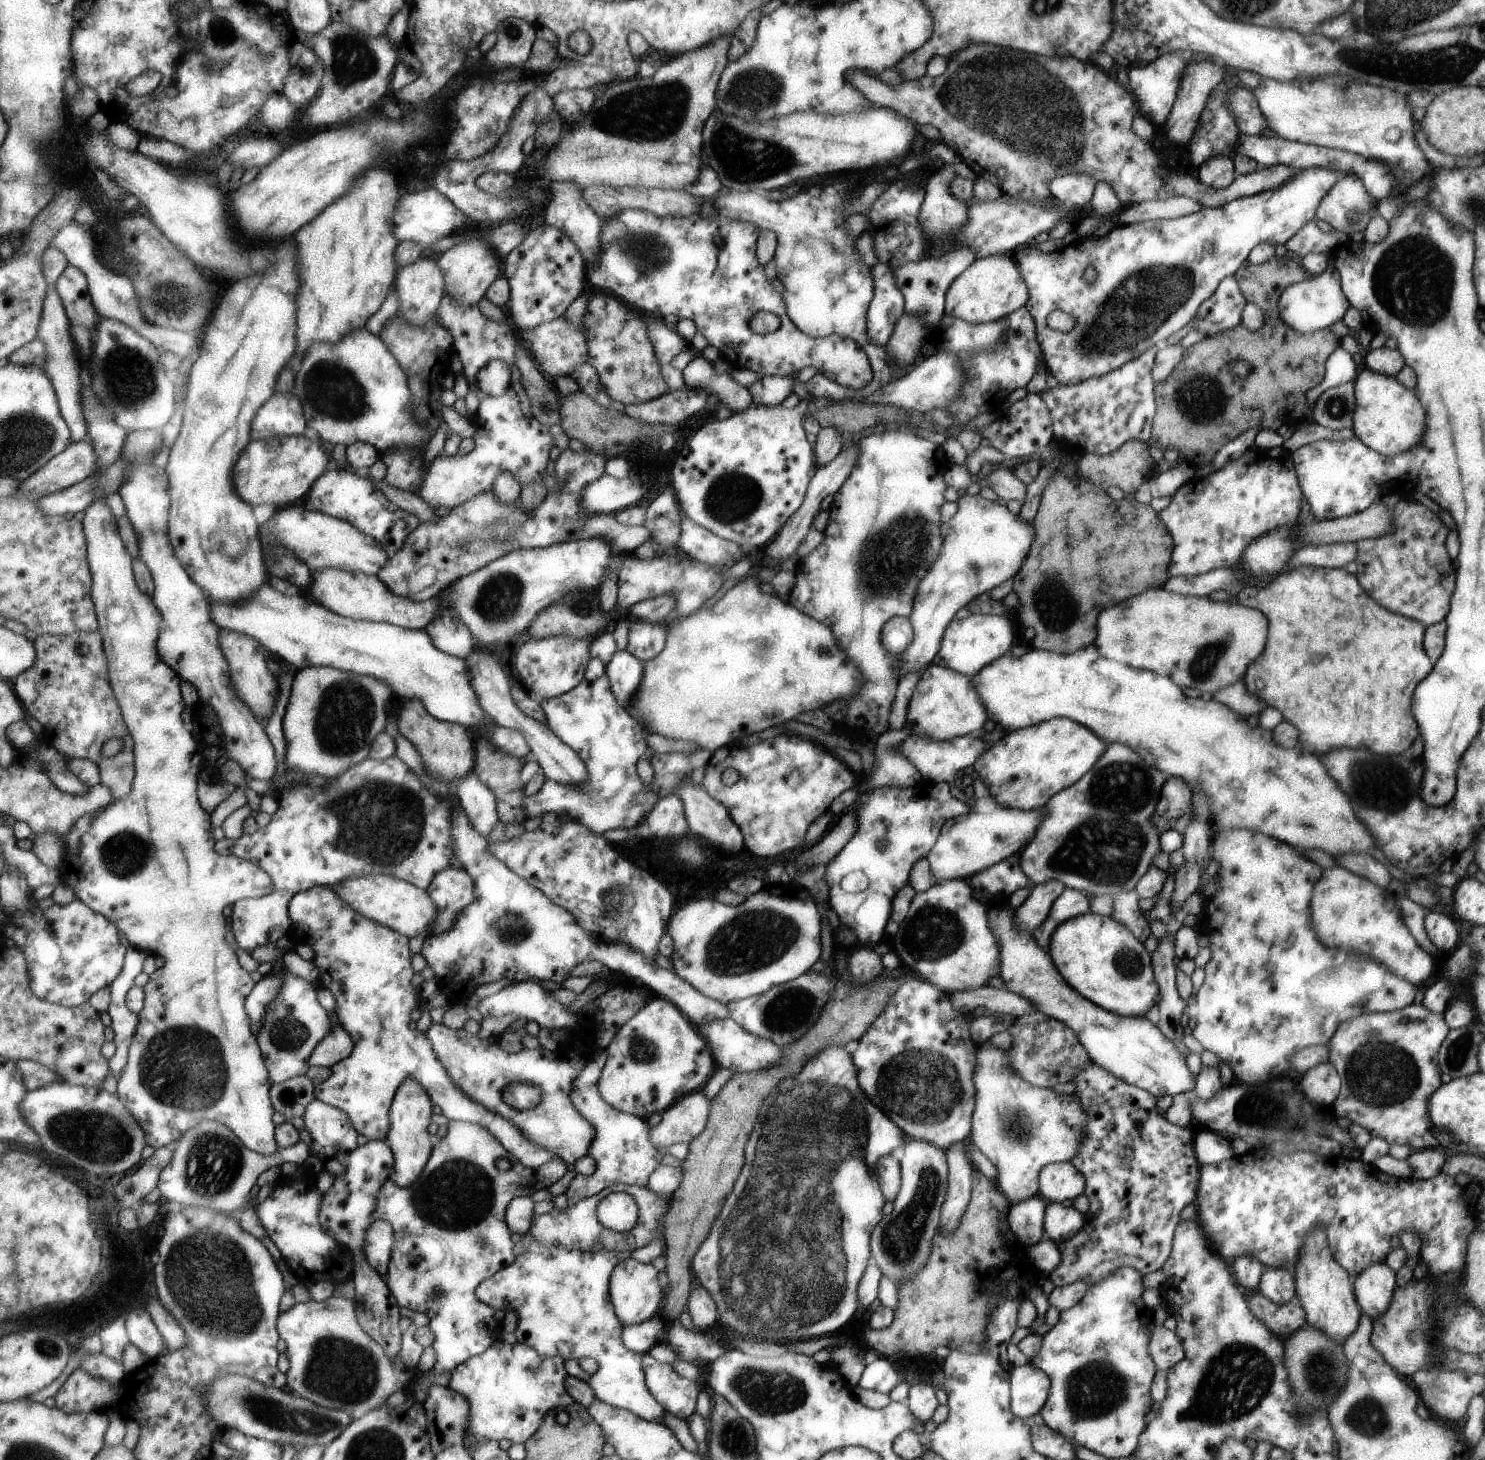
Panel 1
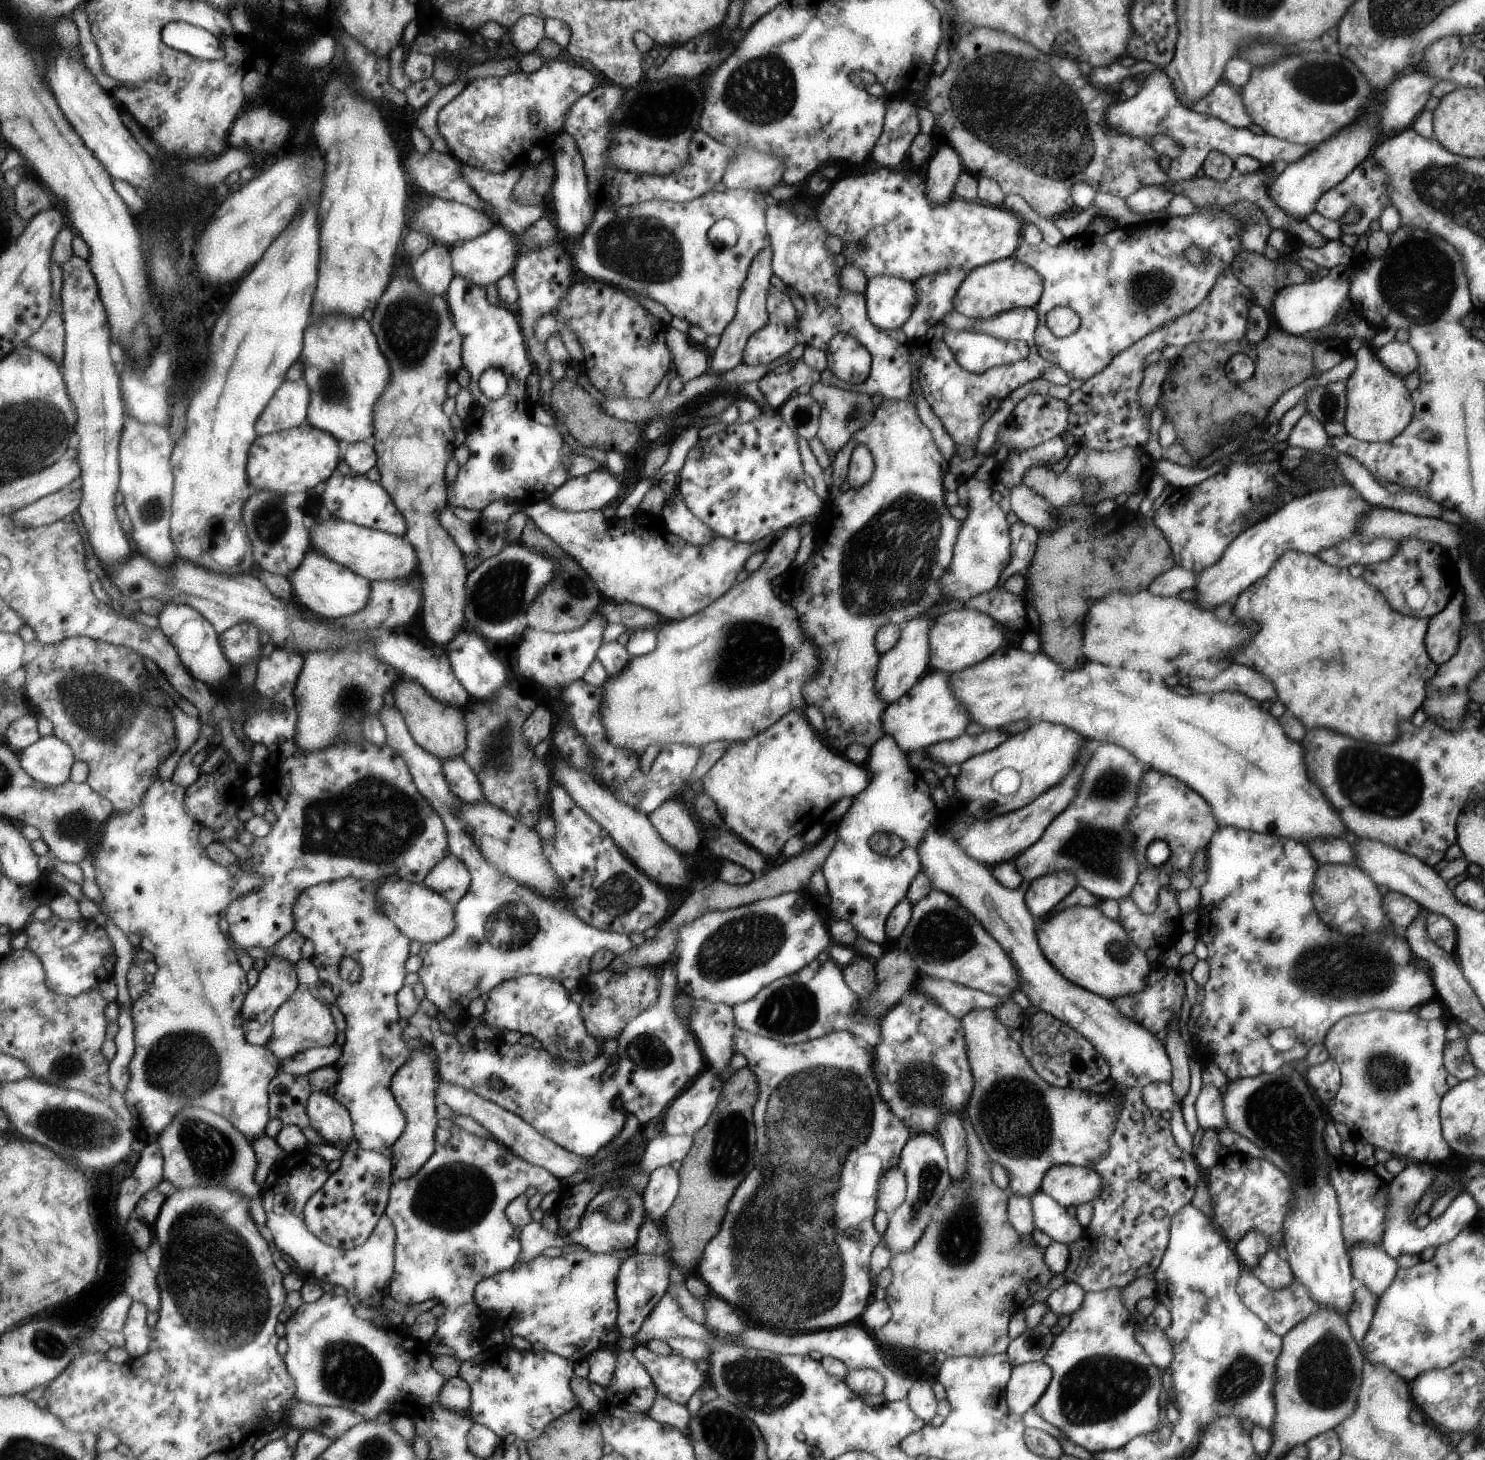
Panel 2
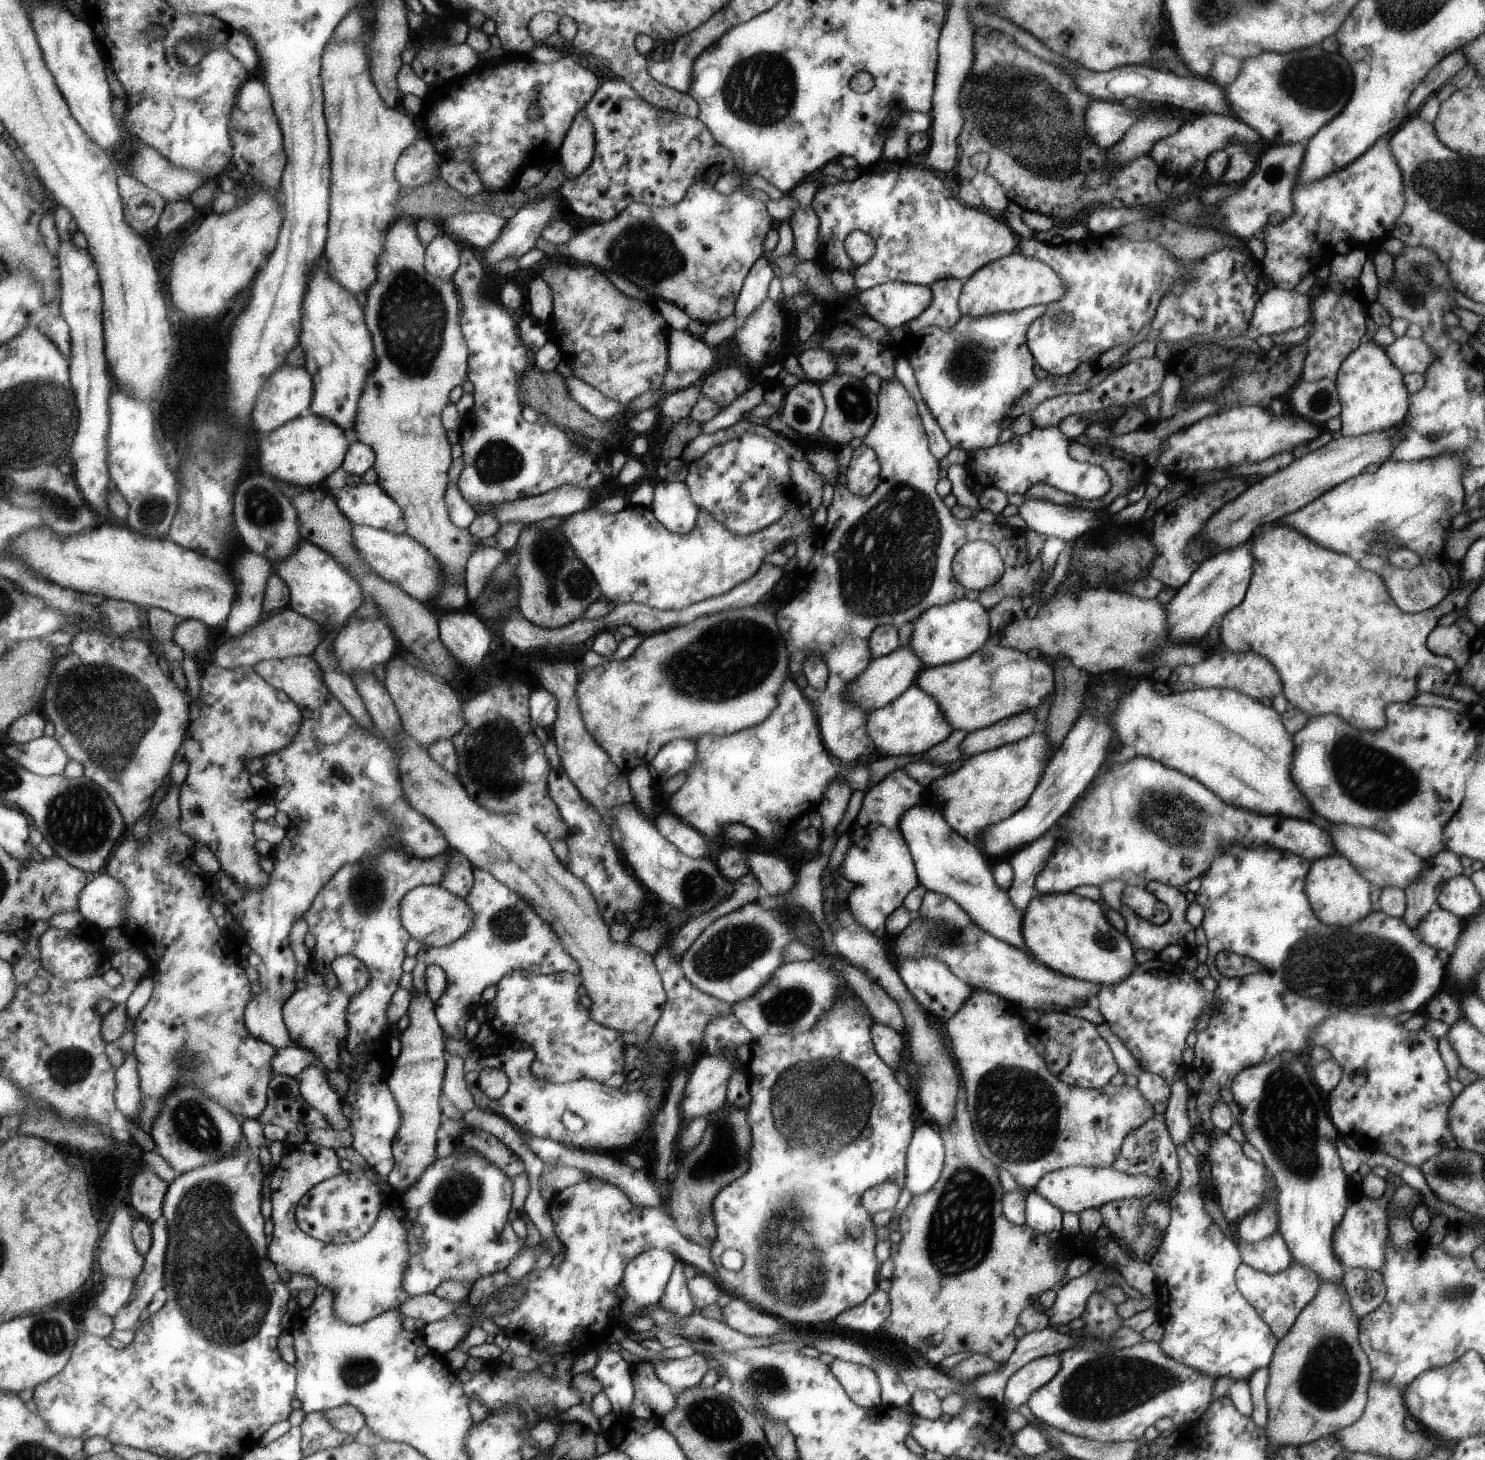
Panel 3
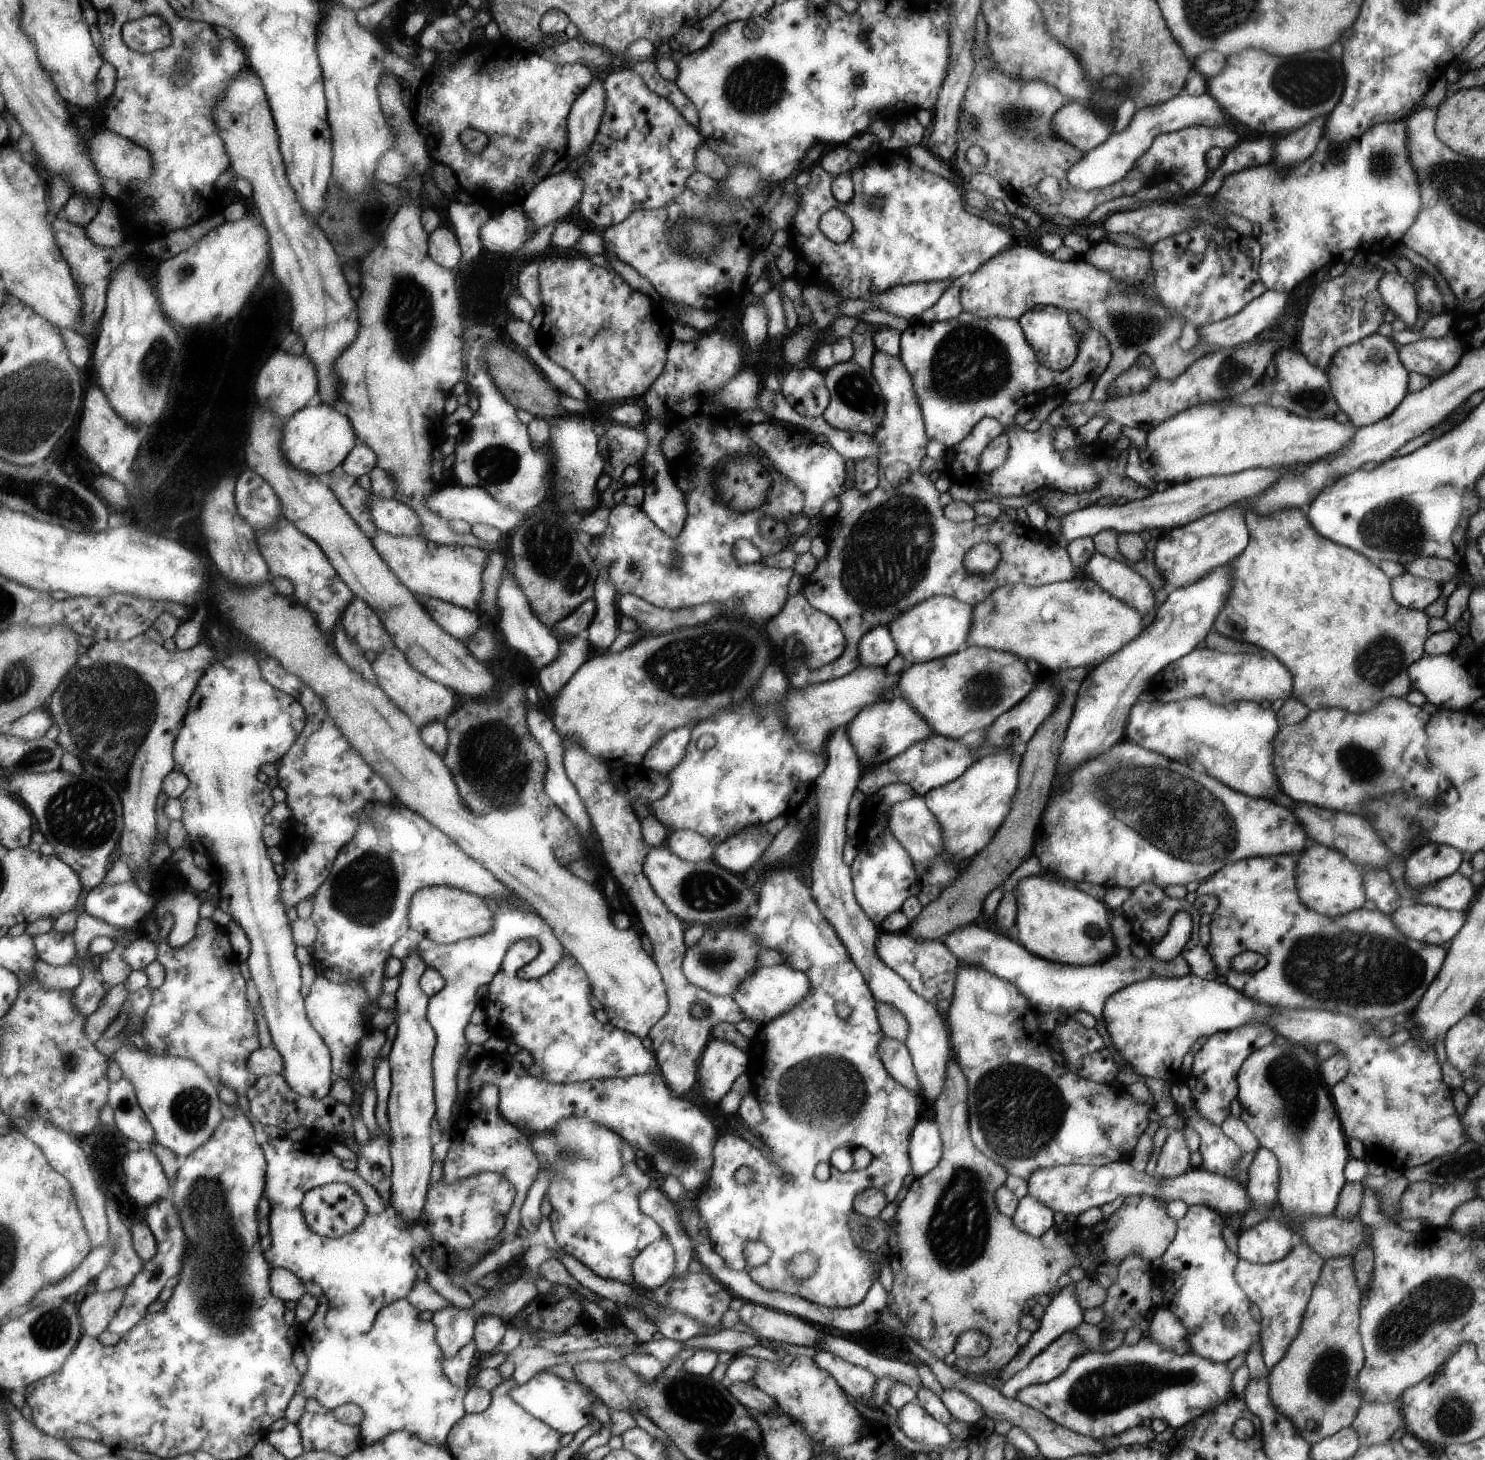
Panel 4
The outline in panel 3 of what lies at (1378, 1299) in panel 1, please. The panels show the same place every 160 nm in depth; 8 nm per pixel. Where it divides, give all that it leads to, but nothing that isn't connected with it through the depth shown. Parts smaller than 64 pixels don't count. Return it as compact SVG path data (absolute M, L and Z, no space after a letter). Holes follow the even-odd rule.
M1386 1181L1385 1190L1379 1198L1359 1195L1347 1208L1333 1236L1333 1250L1343 1268L1363 1267L1378 1271L1380 1264L1383 1264L1384 1244L1388 1236L1386 1207L1393 1192L1393 1185Z

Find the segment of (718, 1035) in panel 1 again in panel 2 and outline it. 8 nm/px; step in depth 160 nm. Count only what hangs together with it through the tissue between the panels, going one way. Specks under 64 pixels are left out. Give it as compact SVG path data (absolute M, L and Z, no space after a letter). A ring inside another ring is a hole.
M741 1029L735 1031L732 1037L734 1052L740 1052L746 1056L745 1066L752 1071L758 1080L757 1098L752 1106L752 1122L756 1128L756 1152L753 1157L755 1166L741 1180L733 1191L731 1198L727 1201L720 1222L719 1234L712 1238L712 1241L706 1246L696 1273L708 1284L712 1294L731 1302L733 1308L737 1308L741 1314L745 1314L745 1318L749 1322L753 1322L757 1326L771 1328L770 1331L789 1332L789 1330L793 1330L791 1328L793 1322L795 1324L799 1322L797 1324L799 1332L830 1329L851 1323L851 1320L857 1320L857 1316L860 1315L859 1312L866 1308L867 1298L871 1294L868 1265L870 1252L881 1240L881 1236L873 1229L873 1222L871 1221L873 1214L875 1214L875 1205L877 1205L878 1185L881 1182L882 1174L887 1169L897 1166L900 1159L899 1152L902 1152L901 1148L905 1148L903 1144L906 1144L907 1138L909 1138L909 1128L902 1119L891 1112L890 1107L881 1097L881 1092L878 1090L878 1080L874 1077L873 1051L868 1046L858 1046L855 1043L854 1034L850 1031L831 1031L823 1034L822 1037L809 1039L794 1045L780 1043L778 1040L754 1035ZM825 1094L827 1094L827 1102L823 1102ZM803 1120L807 1120L807 1122L803 1122ZM831 1124L833 1124L835 1130L831 1130ZM839 1134L845 1140L839 1140ZM803 1188L805 1188L805 1192L803 1192ZM821 1188L837 1188L837 1190L835 1190L835 1194L831 1198L831 1192L821 1192ZM831 1200L833 1200L833 1204L831 1204ZM831 1206L833 1206L833 1210L831 1210ZM803 1210L805 1210L805 1214L803 1214ZM847 1229L855 1229L859 1232L857 1240L851 1240L851 1238L845 1236L845 1230ZM779 1260L789 1260L789 1268L785 1268L783 1262L779 1262ZM841 1262L843 1262L843 1266L841 1266ZM841 1270L843 1270L843 1284L841 1284ZM839 1288L841 1288L841 1296L839 1296ZM805 1318L809 1318L809 1320L805 1320Z

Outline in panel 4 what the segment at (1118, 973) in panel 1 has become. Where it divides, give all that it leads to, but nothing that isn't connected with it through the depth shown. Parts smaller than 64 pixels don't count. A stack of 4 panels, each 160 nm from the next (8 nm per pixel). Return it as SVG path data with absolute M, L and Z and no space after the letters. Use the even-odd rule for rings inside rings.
M1043 875L1020 878L1012 890L1016 900L1014 939L1031 954L1069 965L1097 965L1119 953L1109 930L1109 914L1101 901L1061 880L1045 880Z

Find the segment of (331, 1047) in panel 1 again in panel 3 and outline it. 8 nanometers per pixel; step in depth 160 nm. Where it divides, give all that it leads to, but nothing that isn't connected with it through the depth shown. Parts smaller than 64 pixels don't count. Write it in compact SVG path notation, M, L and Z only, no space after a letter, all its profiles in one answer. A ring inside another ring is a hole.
M292 1044L277 1049L272 1067L276 1075L297 1077L303 1069L310 1067L311 1063L316 1063L317 1057L319 1056L315 1052Z

